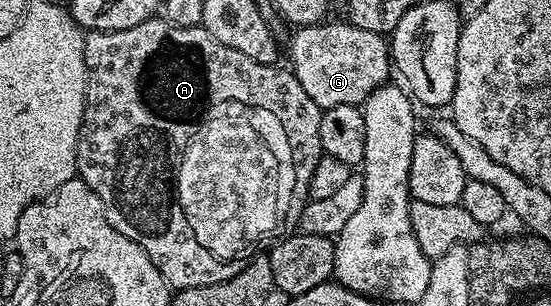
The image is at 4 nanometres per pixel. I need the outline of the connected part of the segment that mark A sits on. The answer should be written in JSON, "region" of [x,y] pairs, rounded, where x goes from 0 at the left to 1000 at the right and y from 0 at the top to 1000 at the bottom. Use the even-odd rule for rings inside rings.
{"region":[[[281,56],[263,62],[258,72],[258,225],[254,225],[254,245],[250,245],[250,284],[156,284],[156,301],[152,304],[156,369],[152,373],[152,408],[147,408],[143,418],[142,484],[138,487],[136,513],[142,546],[140,582],[151,585],[160,605],[160,618],[167,618],[167,631],[174,631],[174,644],[181,644],[196,722],[225,775],[236,778],[254,801],[256,814],[265,820],[269,840],[281,859],[283,879],[296,899],[298,918],[310,941],[328,944],[332,938],[392,931],[399,918],[414,918],[421,905],[428,905],[428,892],[436,892],[436,879],[446,873],[450,856],[448,837],[456,830],[454,804],[459,794],[472,791],[474,781],[486,778],[503,742],[515,739],[519,712],[526,703],[526,690],[535,686],[534,693],[539,693],[557,660],[559,641],[564,634],[564,627],[561,631],[563,595],[570,585],[570,556],[575,552],[577,529],[588,520],[581,454],[581,402],[588,363],[586,353],[574,343],[574,330],[566,330],[566,317],[559,317],[559,304],[552,304],[552,291],[544,291],[544,265],[537,265],[537,252],[525,229],[510,232],[508,222],[510,216],[505,212],[466,206],[465,199],[457,199],[457,186],[443,186],[443,173],[436,173],[428,160],[414,160],[414,147],[399,147],[399,134],[392,134],[392,121],[385,121],[385,108],[377,108],[374,92],[365,82],[358,88],[327,88],[321,75],[312,75],[299,56]]]}

